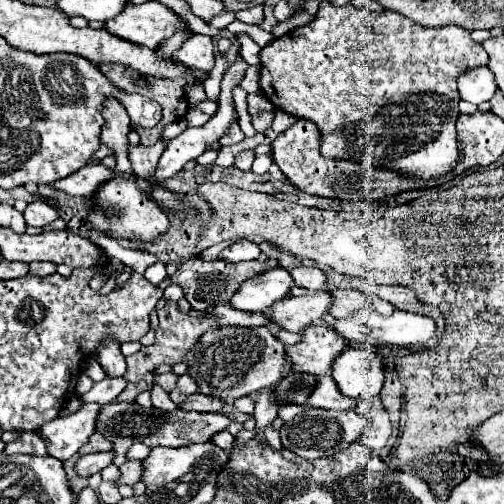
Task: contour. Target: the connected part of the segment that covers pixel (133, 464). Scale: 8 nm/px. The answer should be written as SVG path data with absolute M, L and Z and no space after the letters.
M126 459L124 465L120 467L122 473L122 483L134 485L142 481L142 461Z

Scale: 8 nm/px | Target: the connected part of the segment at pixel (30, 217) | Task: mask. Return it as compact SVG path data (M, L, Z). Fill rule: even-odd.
M34 201L34 203L30 203L26 207L24 219L26 219L26 225L44 227L44 225L52 223L54 219L58 219L58 211L50 203L46 203L46 201Z

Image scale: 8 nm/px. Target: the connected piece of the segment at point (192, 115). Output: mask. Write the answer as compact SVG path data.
M190 109L185 116L187 120L188 127L201 127L208 120L210 120L211 116L198 111L197 109Z

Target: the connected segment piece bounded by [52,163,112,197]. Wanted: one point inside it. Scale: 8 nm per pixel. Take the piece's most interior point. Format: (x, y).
(86, 181)

